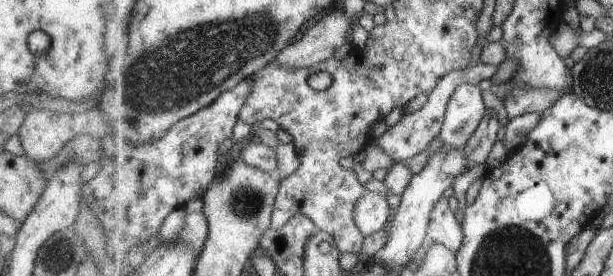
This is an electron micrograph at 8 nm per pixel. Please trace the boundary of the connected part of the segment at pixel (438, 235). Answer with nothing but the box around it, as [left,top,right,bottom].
[428,197,466,253]

